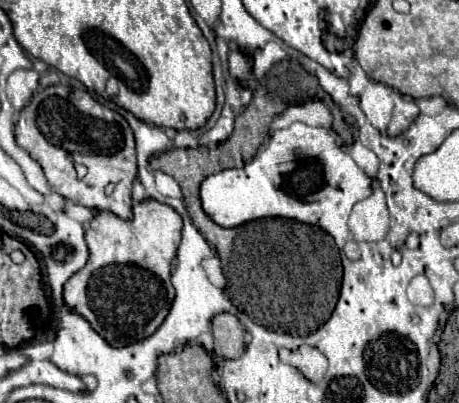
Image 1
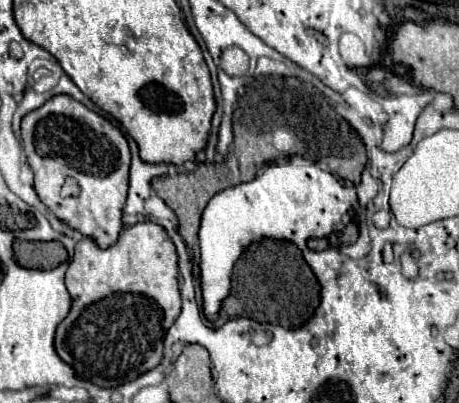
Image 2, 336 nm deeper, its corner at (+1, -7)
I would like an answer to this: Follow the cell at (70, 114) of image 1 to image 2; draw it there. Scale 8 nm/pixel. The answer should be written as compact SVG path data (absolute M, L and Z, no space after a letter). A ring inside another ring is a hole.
M55 95L43 107L27 113L21 121L21 139L23 151L27 155L27 163L35 173L35 191L39 199L69 227L77 229L81 235L93 237L99 247L111 247L117 241L123 223L121 213L127 199L129 187L129 165L131 165L131 151L123 133L107 121L103 115L87 109L83 103L71 99L69 95ZM67 177L77 179L81 193L79 197L61 197L61 187Z

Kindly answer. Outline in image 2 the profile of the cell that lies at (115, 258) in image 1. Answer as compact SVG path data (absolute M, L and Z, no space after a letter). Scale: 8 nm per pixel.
M147 219L135 223L135 225L127 227L127 229L123 229L121 235L119 235L119 241L117 241L115 245L107 247L107 249L97 247L97 243L95 243L91 237L83 237L81 241L77 241L77 245L75 245L75 259L73 259L73 263L69 263L69 269L67 269L67 275L65 275L65 285L67 285L67 289L69 289L69 293L71 293L73 305L71 305L71 313L69 313L69 315L59 323L59 327L57 327L57 333L55 333L55 349L57 349L59 357L61 357L65 363L69 363L81 379L93 381L93 383L99 385L99 387L117 387L117 385L123 385L123 383L127 383L127 381L137 379L139 375L143 375L143 373L147 373L149 369L153 369L153 367L159 365L159 361L161 361L161 357L163 357L163 341L161 341L161 339L165 339L167 329L175 323L175 319L177 319L179 313L181 313L177 259L179 259L179 257L177 257L175 245L173 245L171 237L167 235L167 231L165 231L161 225L157 225L157 223L153 223L153 221L147 221Z

